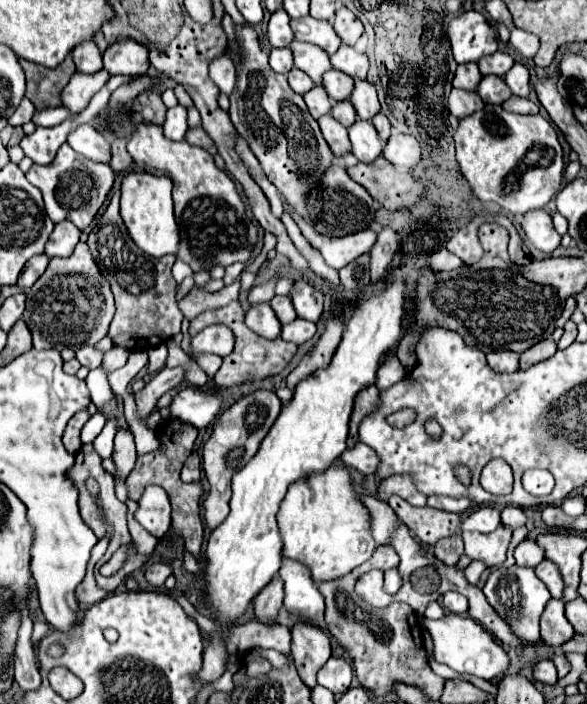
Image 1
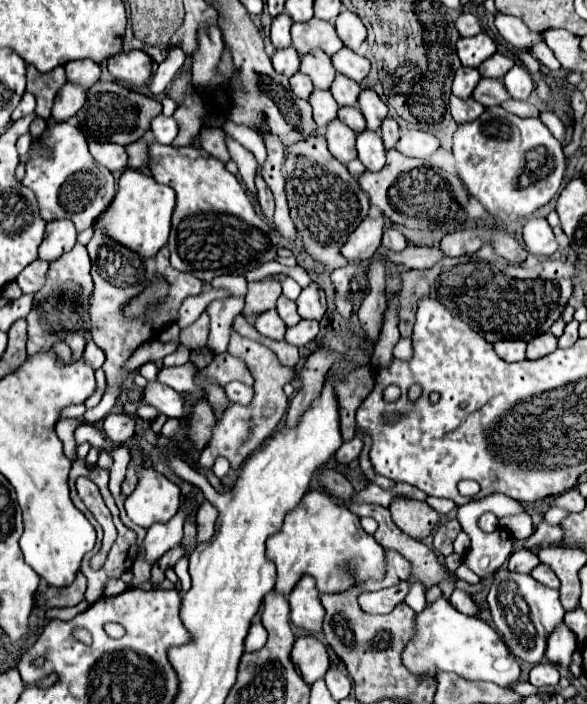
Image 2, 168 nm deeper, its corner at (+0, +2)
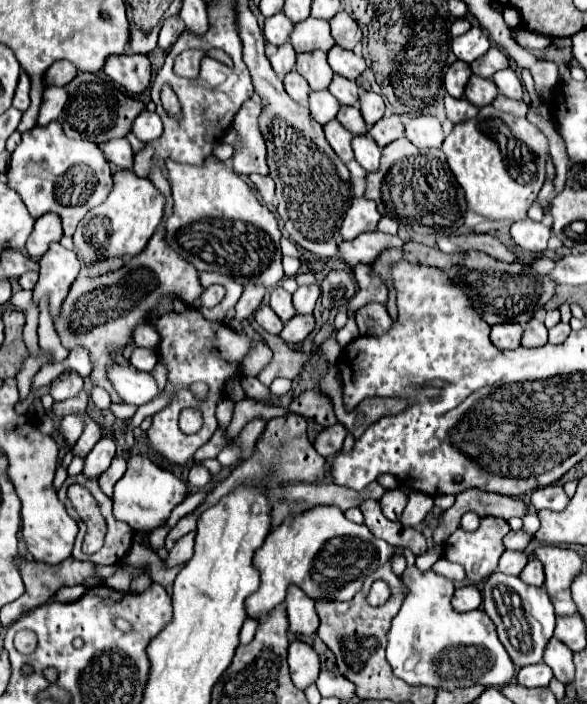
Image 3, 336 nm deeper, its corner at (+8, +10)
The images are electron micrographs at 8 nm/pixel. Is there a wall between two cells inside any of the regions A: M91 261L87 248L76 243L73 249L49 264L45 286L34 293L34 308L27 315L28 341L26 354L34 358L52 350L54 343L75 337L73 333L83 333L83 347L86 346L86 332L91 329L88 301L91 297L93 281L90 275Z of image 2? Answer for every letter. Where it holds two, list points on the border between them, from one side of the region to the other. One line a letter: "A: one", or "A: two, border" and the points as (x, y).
A: one

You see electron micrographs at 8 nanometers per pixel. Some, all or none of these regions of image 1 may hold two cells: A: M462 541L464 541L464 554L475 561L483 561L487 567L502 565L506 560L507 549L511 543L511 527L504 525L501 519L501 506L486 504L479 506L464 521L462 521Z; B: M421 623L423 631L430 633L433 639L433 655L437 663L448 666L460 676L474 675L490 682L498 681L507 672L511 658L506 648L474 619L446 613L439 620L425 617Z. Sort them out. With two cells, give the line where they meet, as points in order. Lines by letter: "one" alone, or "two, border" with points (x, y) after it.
A: two, border (501, 521), (490, 532), (462, 532)
B: one

